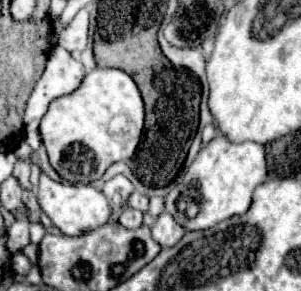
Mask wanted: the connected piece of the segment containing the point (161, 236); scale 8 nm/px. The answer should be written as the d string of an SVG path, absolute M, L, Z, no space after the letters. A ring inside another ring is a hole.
M163 212L157 216L151 232L153 232L155 242L159 242L163 248L171 248L183 238L185 228L179 222L175 222L175 218L171 218L171 214Z

